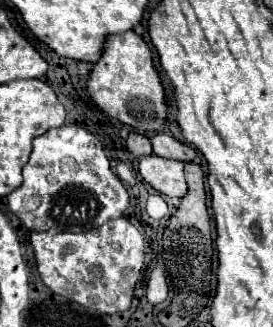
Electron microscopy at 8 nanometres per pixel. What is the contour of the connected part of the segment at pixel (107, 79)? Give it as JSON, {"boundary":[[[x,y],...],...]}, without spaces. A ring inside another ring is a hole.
{"boundary":[[[134,30],[116,34],[108,38],[108,42],[104,42],[104,54],[100,56],[100,62],[92,66],[86,80],[86,88],[92,100],[98,104],[98,108],[102,108],[108,116],[148,136],[162,132],[168,116],[164,102],[164,88],[158,72],[154,70],[152,52],[148,44]]]}

